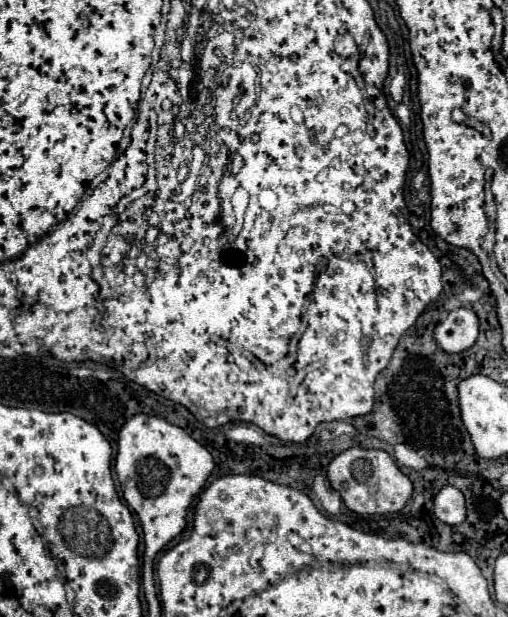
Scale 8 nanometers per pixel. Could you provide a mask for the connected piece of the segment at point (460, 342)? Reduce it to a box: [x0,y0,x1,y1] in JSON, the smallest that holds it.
[434,308,477,354]

